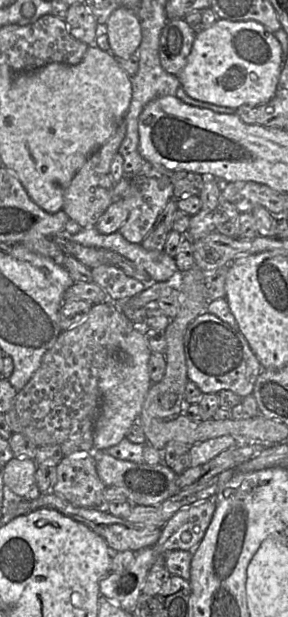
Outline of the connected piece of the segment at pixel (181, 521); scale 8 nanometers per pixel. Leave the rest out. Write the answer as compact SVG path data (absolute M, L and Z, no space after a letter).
M215 497L178 510L162 527L154 551L163 555L172 550L194 550L210 525L216 509Z

